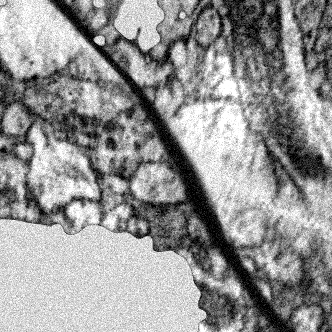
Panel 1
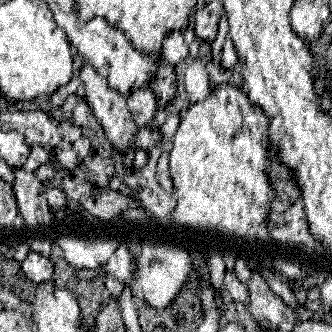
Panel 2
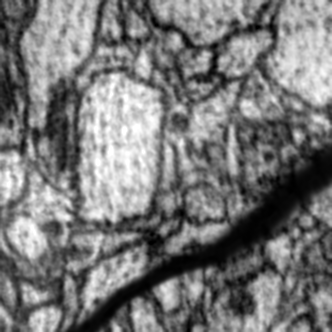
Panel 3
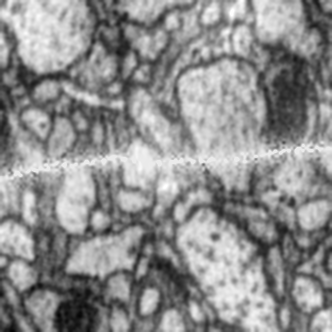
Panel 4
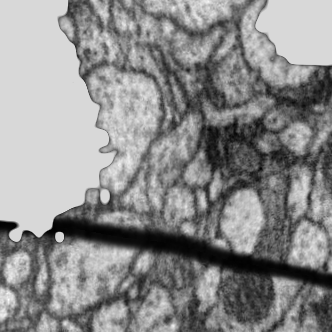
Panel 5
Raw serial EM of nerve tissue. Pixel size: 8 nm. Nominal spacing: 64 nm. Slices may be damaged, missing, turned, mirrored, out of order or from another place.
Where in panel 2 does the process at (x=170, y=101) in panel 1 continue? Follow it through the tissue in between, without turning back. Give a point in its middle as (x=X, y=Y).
(x=164, y=86)

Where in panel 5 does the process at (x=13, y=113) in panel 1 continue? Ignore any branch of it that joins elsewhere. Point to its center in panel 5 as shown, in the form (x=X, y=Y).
(x=294, y=138)

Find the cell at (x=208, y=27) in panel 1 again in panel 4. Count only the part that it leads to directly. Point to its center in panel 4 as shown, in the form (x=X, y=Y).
(x=211, y=16)

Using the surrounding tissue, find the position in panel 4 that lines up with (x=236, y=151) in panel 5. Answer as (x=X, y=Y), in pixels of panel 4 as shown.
(x=100, y=137)

